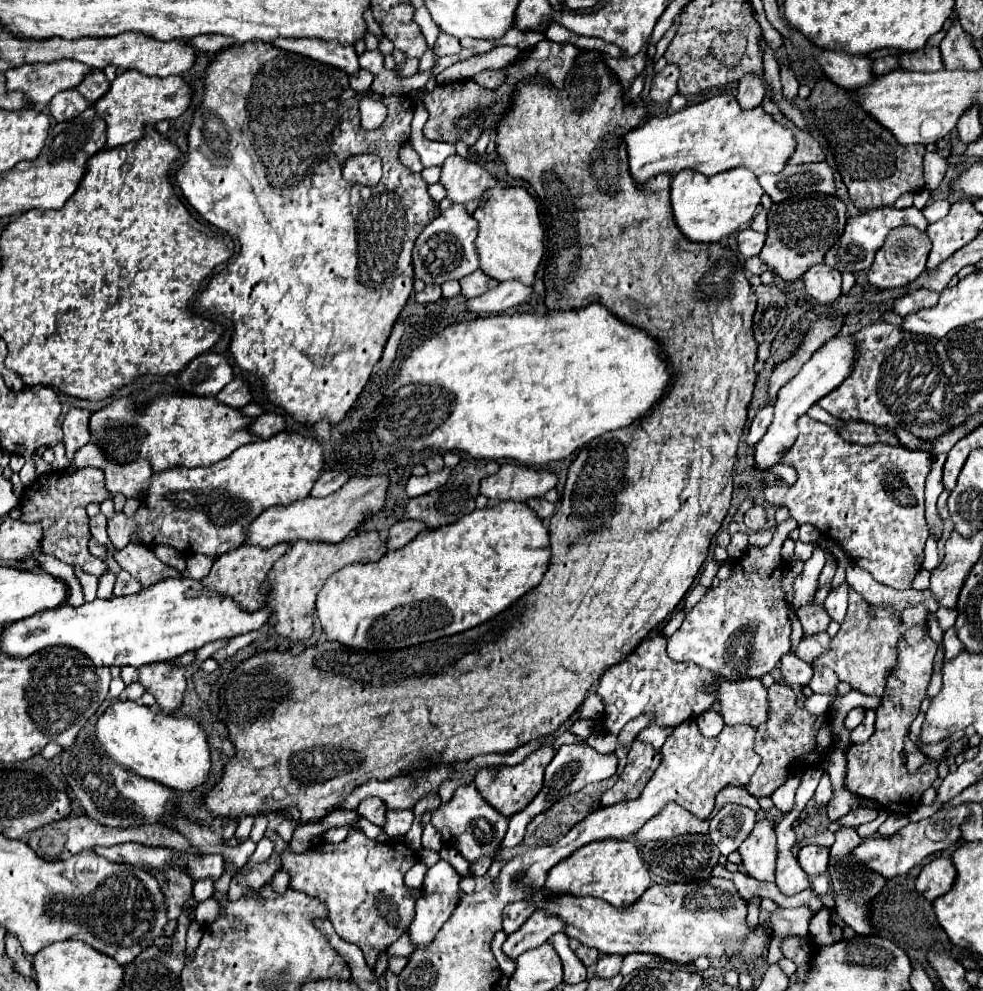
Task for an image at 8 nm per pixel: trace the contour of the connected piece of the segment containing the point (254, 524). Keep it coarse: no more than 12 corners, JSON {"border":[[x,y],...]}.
{"border":[[387,477],[265,509],[245,543],[339,543],[383,507]]}

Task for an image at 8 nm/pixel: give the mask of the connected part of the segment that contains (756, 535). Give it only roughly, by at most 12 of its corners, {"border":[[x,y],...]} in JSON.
{"border":[[777,527],[749,533],[749,543],[767,545]]}

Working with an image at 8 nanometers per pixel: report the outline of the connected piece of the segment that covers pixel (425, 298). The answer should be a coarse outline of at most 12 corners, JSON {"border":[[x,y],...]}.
{"border":[[425,285],[415,293],[417,303],[433,303],[441,299],[439,285]]}

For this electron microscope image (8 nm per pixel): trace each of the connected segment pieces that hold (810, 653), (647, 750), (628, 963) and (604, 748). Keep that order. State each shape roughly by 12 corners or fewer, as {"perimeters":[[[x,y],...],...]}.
{"perimeters":[[[825,631],[801,639],[795,655],[813,663],[829,651],[831,637]],[[633,741],[623,773],[601,803],[639,797],[661,757]],[[653,955],[623,957],[621,975],[647,967],[651,961],[661,961]],[[591,735],[589,747],[599,753],[613,753],[617,735]]]}

